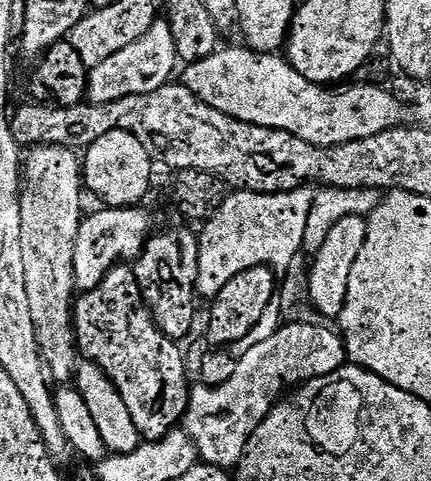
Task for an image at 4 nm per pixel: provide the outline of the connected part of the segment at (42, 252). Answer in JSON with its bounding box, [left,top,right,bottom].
[20,145,84,383]

